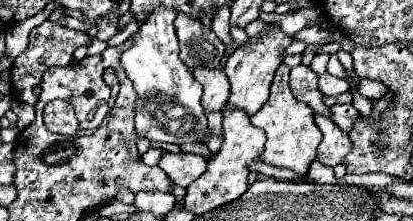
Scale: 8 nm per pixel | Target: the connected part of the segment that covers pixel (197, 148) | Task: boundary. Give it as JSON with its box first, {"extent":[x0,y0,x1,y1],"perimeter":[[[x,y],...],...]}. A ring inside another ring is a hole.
{"extent":[179,142,214,159],"perimeter":[[[193,142],[190,144],[179,145],[179,148],[183,152],[198,154],[198,155],[201,155],[207,159],[214,158],[214,156],[211,155],[211,152],[208,149],[208,147],[202,143]]]}

